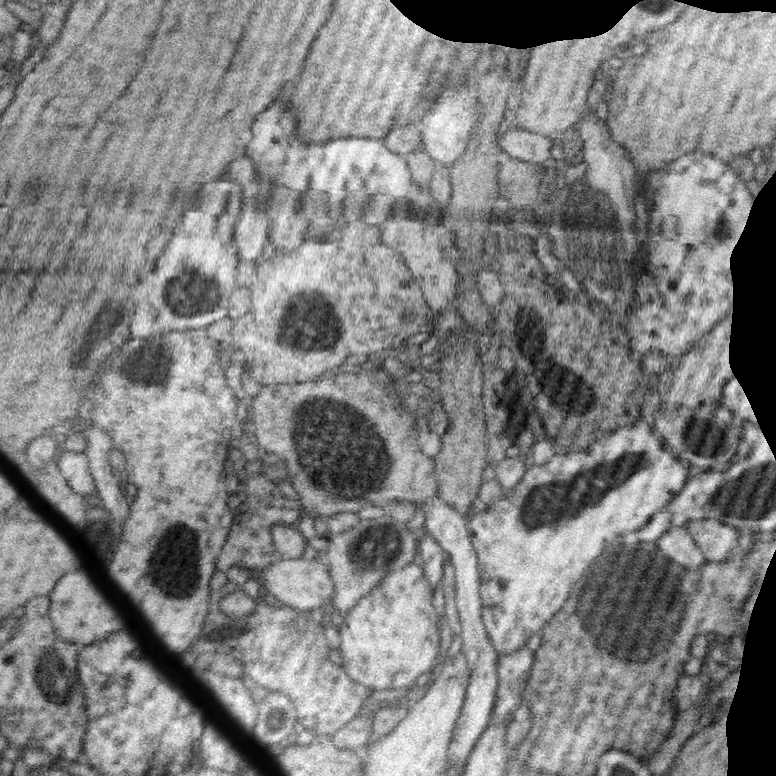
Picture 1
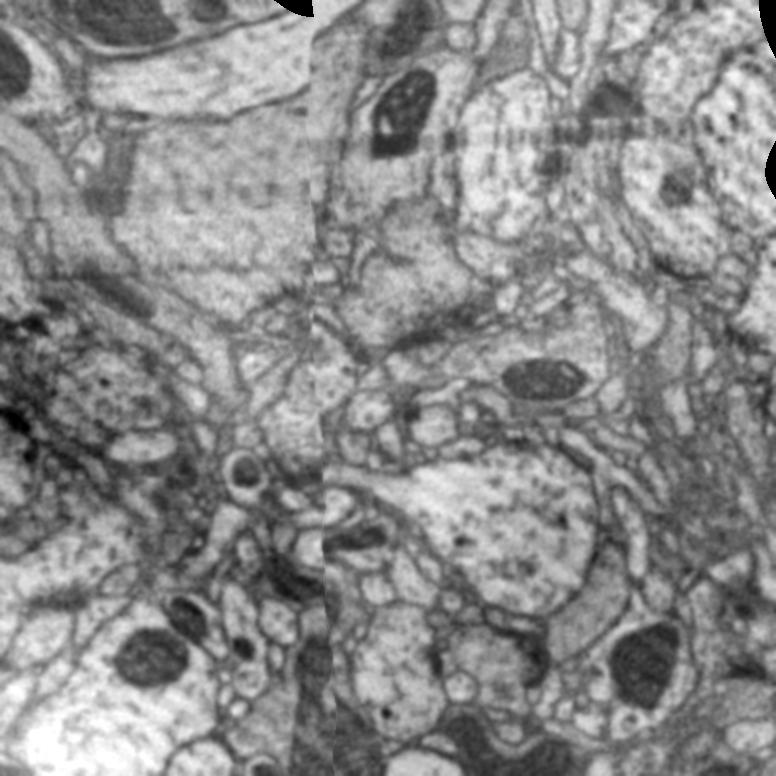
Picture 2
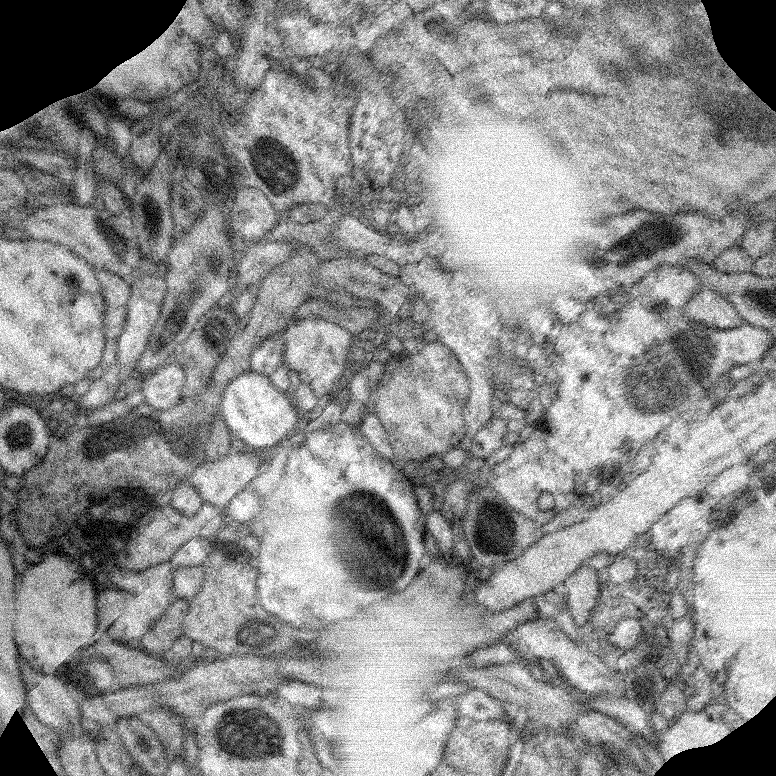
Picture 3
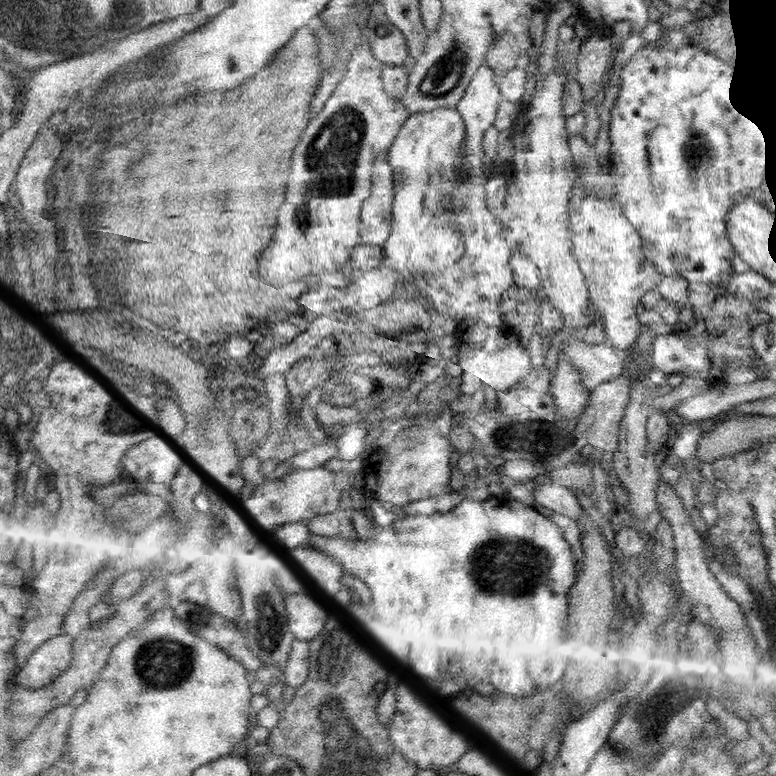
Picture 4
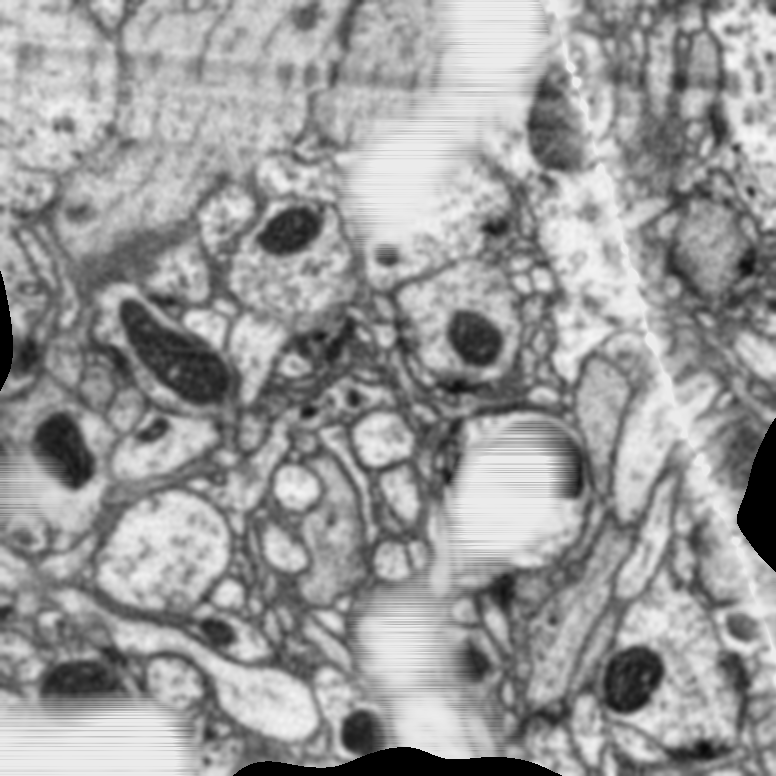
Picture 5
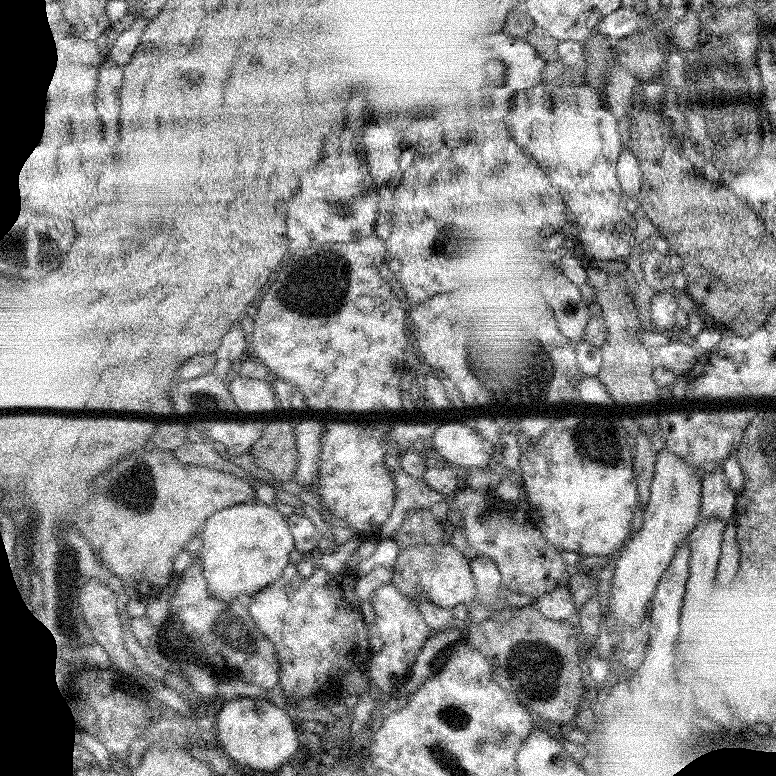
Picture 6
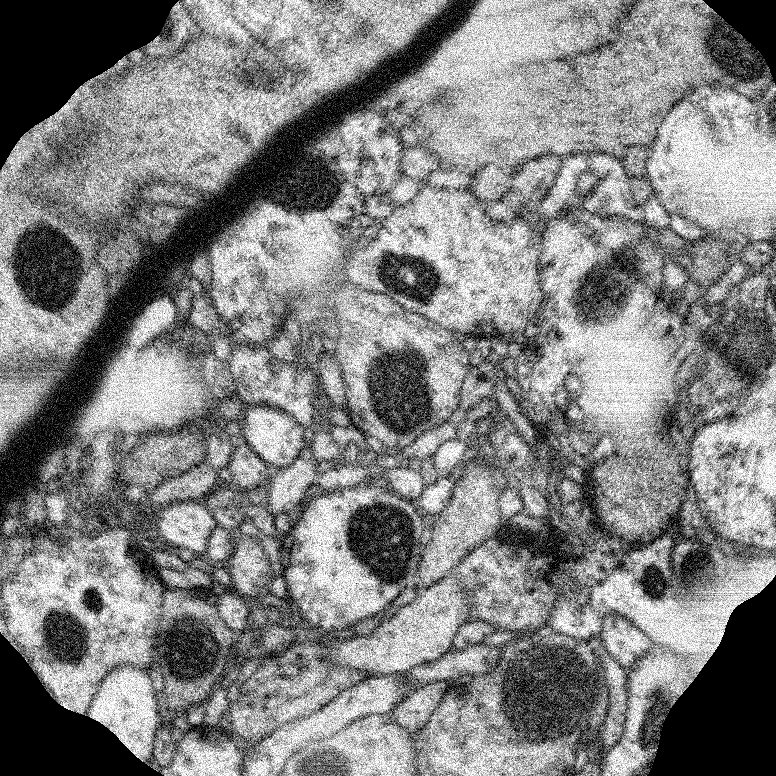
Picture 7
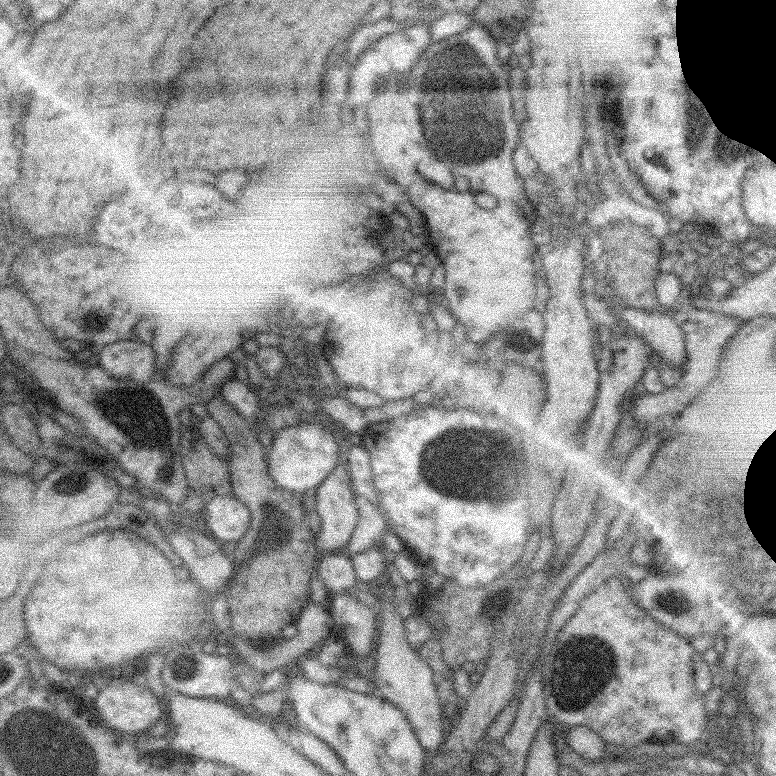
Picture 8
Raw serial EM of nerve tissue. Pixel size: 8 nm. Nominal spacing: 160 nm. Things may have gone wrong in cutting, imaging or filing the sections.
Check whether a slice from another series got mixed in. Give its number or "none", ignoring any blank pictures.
none

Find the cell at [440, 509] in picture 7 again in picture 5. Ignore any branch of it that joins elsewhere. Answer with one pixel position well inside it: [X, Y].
[558, 127]

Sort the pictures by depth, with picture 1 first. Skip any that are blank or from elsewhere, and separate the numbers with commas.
1, 6, 7, 5, 8, 3, 4, 2

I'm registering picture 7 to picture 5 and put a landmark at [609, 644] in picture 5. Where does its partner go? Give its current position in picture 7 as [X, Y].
[322, 727]

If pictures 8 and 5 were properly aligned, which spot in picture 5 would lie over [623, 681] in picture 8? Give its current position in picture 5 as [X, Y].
[670, 689]

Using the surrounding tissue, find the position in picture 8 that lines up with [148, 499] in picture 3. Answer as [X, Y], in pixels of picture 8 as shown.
[311, 597]

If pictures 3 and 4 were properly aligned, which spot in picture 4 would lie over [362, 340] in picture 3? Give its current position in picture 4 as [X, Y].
[308, 442]

